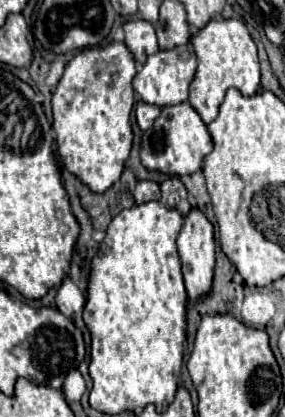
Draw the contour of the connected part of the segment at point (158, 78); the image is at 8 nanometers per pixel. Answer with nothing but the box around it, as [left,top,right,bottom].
[133,44,197,108]

